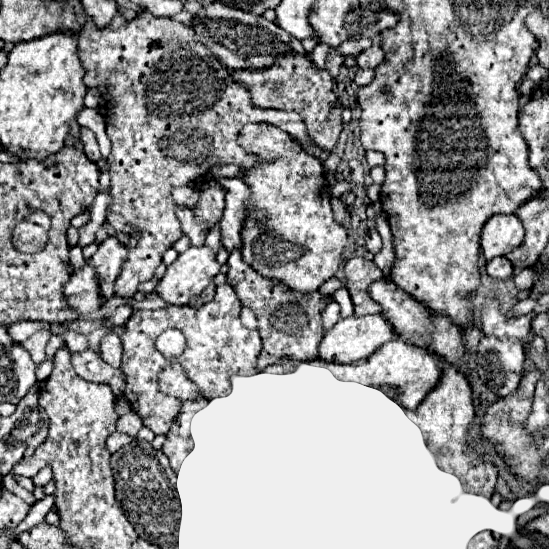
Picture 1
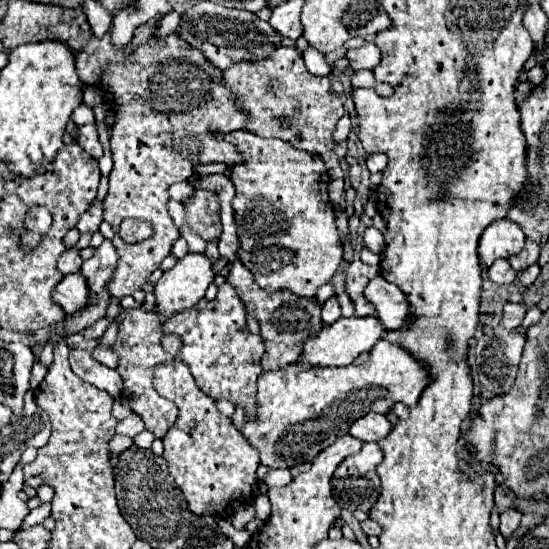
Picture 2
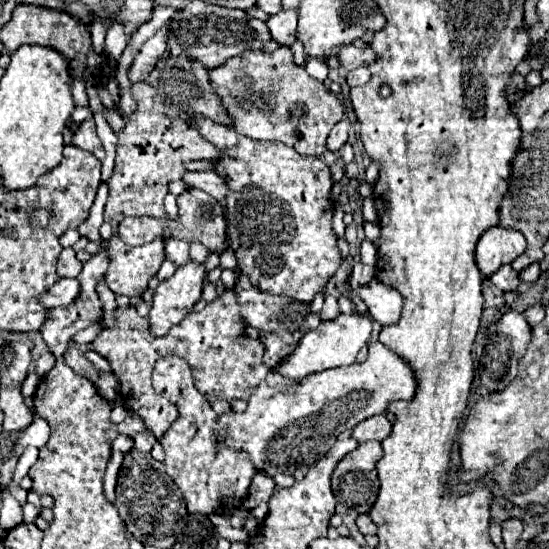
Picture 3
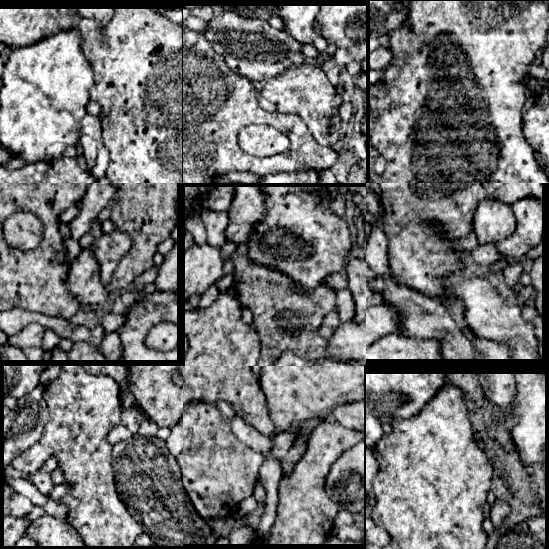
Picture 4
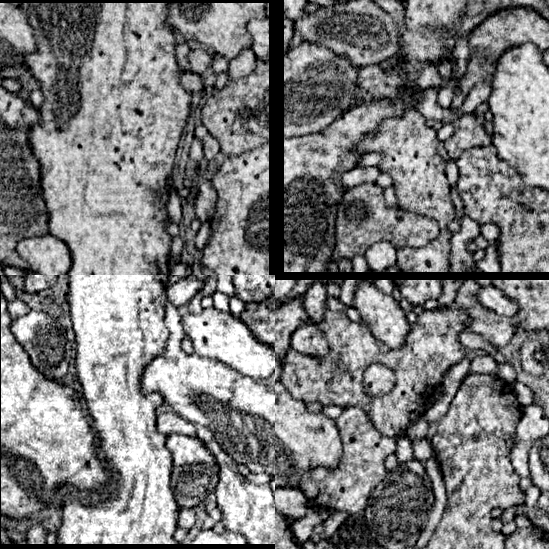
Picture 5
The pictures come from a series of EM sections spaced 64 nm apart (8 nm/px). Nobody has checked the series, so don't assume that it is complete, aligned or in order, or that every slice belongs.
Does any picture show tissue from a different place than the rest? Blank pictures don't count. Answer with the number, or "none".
none

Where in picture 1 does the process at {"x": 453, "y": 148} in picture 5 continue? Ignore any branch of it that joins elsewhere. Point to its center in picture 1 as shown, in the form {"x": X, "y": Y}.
{"x": 91, "y": 149}

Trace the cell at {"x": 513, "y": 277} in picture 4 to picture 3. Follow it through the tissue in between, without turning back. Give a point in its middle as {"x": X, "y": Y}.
{"x": 531, "y": 274}

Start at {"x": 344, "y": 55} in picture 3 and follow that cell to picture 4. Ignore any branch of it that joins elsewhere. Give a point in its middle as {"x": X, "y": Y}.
{"x": 380, "y": 59}

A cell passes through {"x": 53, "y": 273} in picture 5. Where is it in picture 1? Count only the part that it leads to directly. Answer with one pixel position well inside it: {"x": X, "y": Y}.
{"x": 503, "y": 234}

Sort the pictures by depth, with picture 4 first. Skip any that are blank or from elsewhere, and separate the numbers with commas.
4, 1, 2, 3, 5

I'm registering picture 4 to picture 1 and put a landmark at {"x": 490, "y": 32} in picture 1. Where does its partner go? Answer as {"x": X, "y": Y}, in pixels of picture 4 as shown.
{"x": 493, "y": 32}

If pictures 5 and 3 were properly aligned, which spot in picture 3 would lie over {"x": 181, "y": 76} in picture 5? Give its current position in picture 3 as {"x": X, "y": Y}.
{"x": 361, "y": 74}

